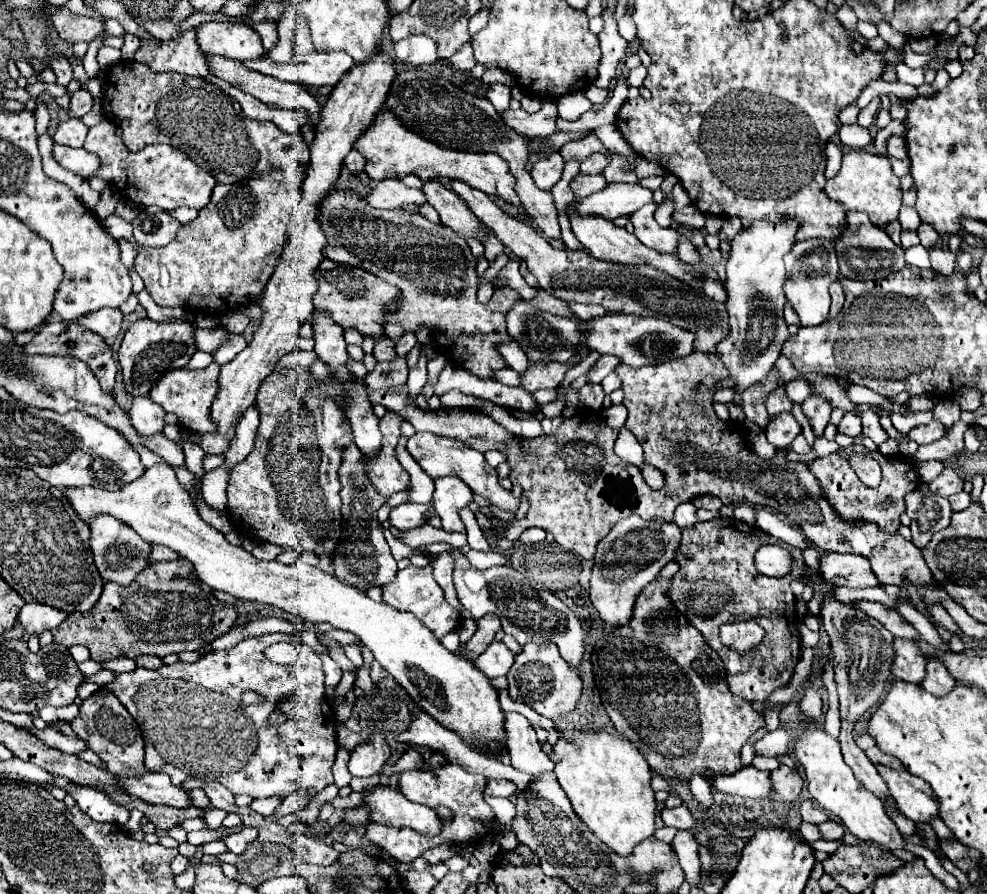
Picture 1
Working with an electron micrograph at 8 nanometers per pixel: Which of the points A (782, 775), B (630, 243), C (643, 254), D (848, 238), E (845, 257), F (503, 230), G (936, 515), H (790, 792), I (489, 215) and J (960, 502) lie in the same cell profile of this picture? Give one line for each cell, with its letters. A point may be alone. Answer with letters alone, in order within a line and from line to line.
A H
B C
D E
F I
G
J

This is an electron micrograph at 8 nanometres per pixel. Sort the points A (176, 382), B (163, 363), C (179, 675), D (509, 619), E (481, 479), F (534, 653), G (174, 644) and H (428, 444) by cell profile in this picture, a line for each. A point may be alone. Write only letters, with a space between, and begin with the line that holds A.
A
B
C
D
E H
F
G

